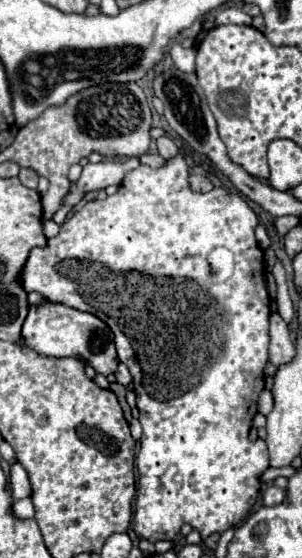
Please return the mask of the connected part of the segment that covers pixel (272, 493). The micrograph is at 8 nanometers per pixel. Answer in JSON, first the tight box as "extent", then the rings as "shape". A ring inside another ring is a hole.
{"extent":[262,486,284,506],"shape":[[[268,486],[264,492],[262,492],[262,502],[264,502],[264,506],[276,506],[276,504],[280,504],[284,500],[284,490],[282,488],[278,488],[278,486]]]}

